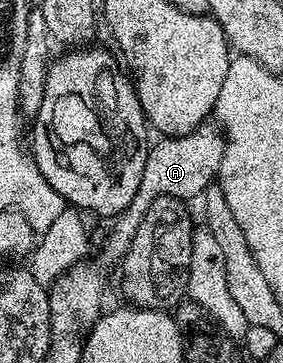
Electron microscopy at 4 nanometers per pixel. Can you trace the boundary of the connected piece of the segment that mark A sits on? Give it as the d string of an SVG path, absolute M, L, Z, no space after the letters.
M213 121L202 122L192 132L179 138L165 136L146 151L144 176L140 176L140 188L136 188L136 196L132 196L132 204L124 208L122 214L113 219L114 231L106 238L106 251L102 258L106 262L121 259L132 244L132 236L136 236L136 228L140 228L140 220L144 220L144 212L152 208L152 200L160 200L160 196L172 196L183 200L202 196L206 189L218 177L220 160L224 158L226 136Z

